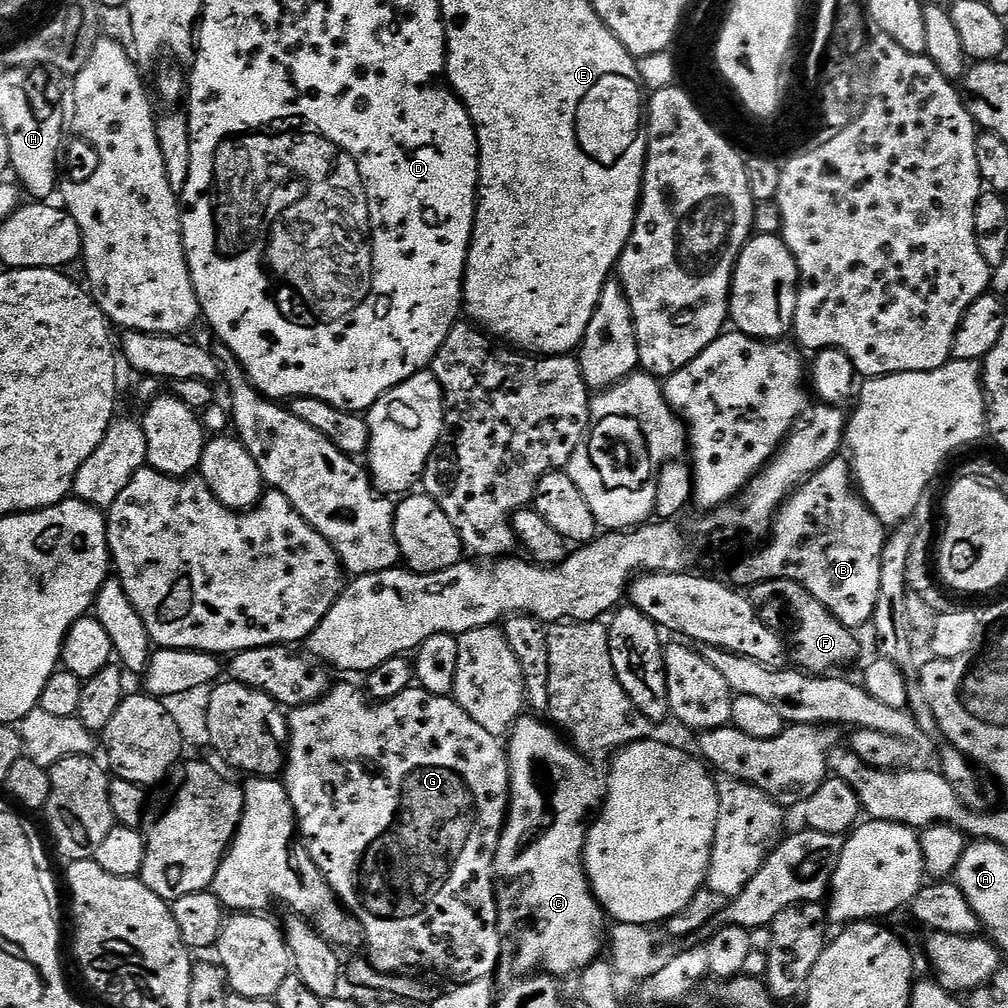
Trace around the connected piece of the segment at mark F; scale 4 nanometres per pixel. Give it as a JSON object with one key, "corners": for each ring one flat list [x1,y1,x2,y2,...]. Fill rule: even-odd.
{"corners":[[769,580,759,585,758,591,764,596,781,596,792,607,792,616,800,625,796,628,796,660,803,671,809,674,832,674,843,664,848,664,860,652,856,641,857,633,845,626,810,590,793,580]]}

